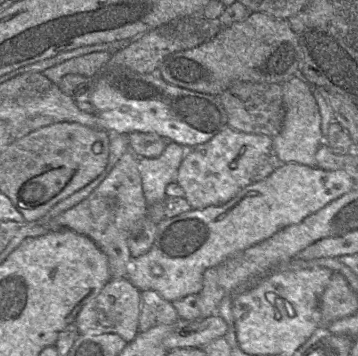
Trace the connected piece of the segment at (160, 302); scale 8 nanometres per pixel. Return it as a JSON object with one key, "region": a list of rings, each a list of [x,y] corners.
{"region":[[[153,290],[141,291],[139,332],[158,325],[173,324],[179,318],[173,304]]]}

